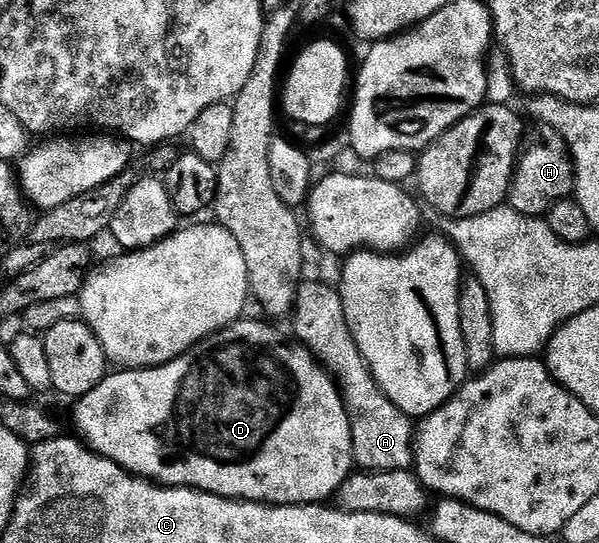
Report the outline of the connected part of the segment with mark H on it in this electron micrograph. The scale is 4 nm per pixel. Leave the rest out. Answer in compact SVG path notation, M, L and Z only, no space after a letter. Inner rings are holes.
M539 122L534 125L536 128L529 132L529 139L522 149L521 155L515 166L515 174L511 177L511 195L509 197L509 207L517 210L526 216L536 218L542 217L554 204L568 199L575 190L575 160L571 156L569 146L553 126Z

